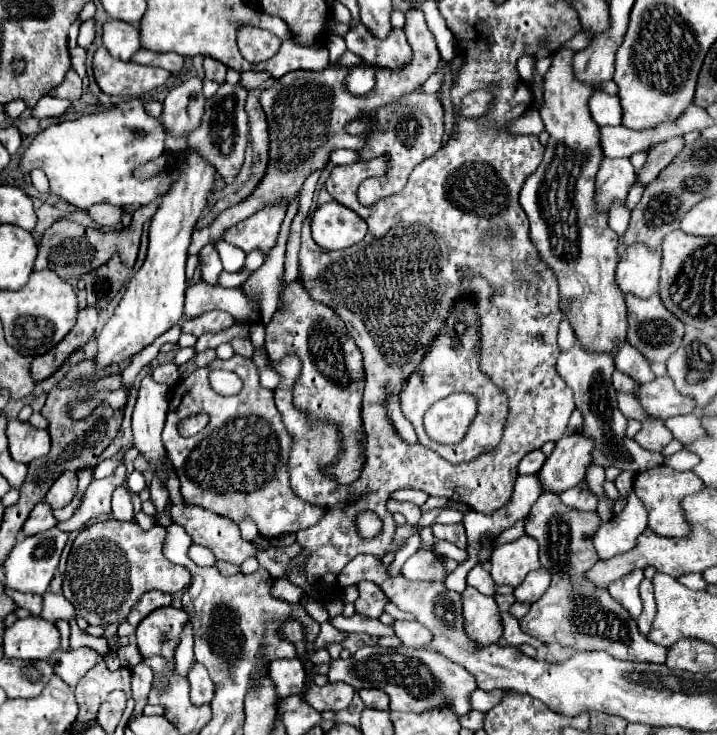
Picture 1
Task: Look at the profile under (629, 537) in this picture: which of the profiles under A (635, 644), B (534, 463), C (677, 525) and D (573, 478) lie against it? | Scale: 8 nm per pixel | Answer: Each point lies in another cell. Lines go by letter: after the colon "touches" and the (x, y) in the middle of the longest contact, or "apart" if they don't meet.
A: touches (593, 543)
B: apart
C: touches (643, 506)
D: apart

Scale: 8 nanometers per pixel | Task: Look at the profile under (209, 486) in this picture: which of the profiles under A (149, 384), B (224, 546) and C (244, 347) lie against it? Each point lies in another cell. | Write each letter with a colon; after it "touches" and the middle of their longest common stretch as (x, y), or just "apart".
A: touches (164, 420)
B: touches (196, 504)
C: touches (243, 355)

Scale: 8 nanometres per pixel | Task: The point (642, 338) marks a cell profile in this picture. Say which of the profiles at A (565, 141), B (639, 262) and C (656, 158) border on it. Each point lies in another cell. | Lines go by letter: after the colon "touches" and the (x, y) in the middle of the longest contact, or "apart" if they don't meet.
A: touches (626, 316)
B: touches (640, 296)
C: apart

